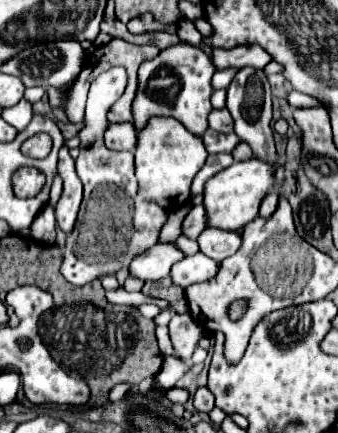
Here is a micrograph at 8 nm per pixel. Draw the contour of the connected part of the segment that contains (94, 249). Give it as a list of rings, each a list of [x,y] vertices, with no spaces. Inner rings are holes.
[[[114,66],[106,72],[102,72],[90,86],[90,94],[88,94],[88,104],[86,104],[86,128],[78,134],[82,144],[80,144],[80,156],[76,158],[76,168],[78,168],[78,176],[84,184],[84,200],[80,206],[80,216],[76,220],[76,226],[72,230],[72,234],[66,238],[66,248],[64,248],[64,262],[62,262],[62,276],[74,284],[74,286],[82,286],[82,284],[90,284],[96,278],[102,278],[106,274],[116,274],[120,268],[128,268],[130,262],[140,256],[142,252],[146,252],[148,248],[152,248],[158,242],[160,236],[160,228],[164,226],[168,212],[164,212],[162,208],[158,208],[158,204],[146,204],[142,202],[136,192],[138,192],[138,180],[134,176],[134,154],[132,152],[110,152],[104,146],[102,134],[108,126],[106,120],[106,112],[110,110],[110,106],[122,96],[124,88],[128,82],[128,74],[126,68],[122,66]]]

